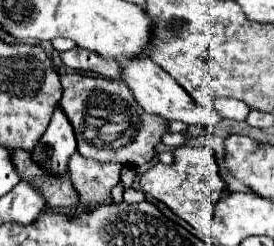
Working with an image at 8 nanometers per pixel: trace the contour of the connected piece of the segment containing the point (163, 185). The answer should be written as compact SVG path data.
M180 146L174 152L172 164L158 162L140 176L140 188L144 194L150 194L152 198L164 202L176 216L184 218L186 222L208 224L214 218L214 204L218 202L226 186L220 180L216 156L208 146L200 148Z

